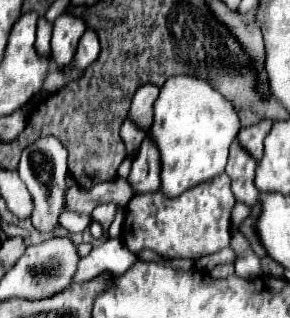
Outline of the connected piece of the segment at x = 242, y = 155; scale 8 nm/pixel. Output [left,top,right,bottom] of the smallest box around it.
[226,139,260,205]

